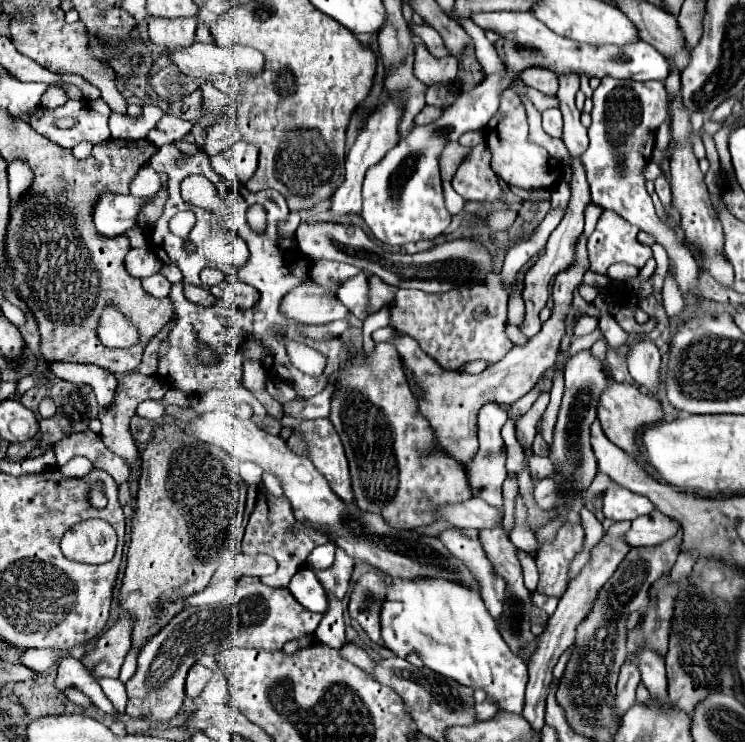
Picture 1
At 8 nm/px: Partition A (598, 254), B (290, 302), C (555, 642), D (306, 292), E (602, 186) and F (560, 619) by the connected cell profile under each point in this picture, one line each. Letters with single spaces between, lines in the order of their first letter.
A
B D
C F
E

